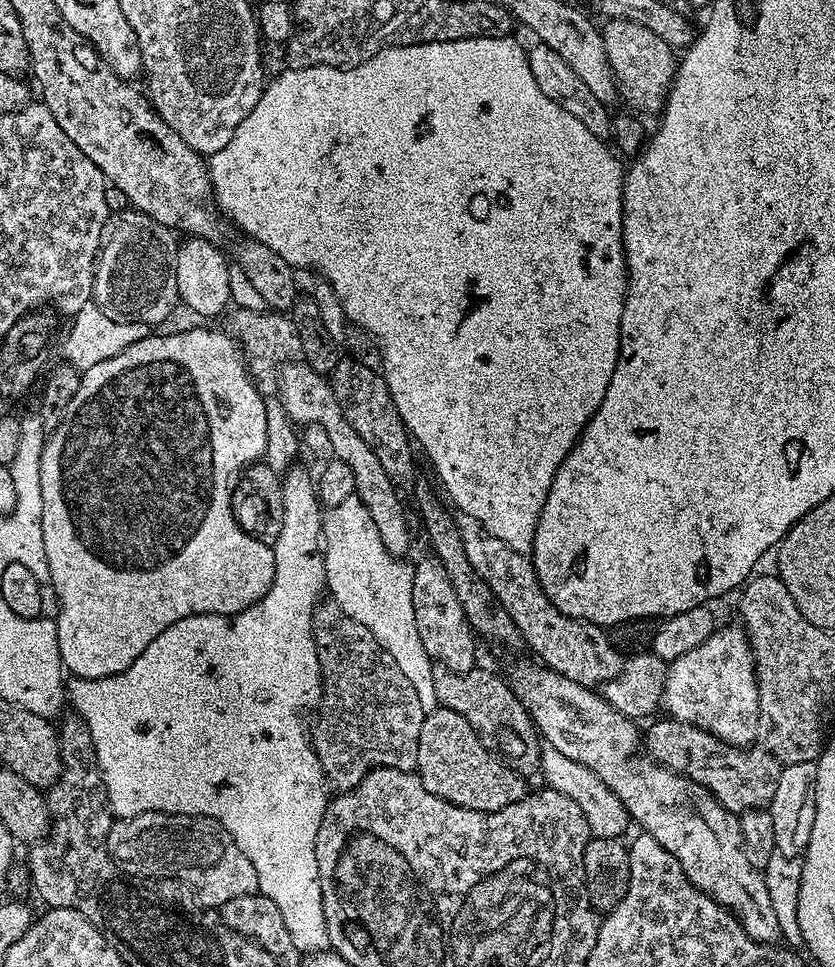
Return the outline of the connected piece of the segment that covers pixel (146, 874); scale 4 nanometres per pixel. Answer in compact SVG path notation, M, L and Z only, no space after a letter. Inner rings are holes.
M147 812L125 820L116 818L108 831L108 853L125 876L139 876L145 880L181 880L189 884L195 899L205 908L219 910L226 902L242 898L242 894L260 891L258 873L254 871L250 858L238 850L238 842L234 842L234 838L230 838L230 834L226 834L226 830L214 818L169 812Z

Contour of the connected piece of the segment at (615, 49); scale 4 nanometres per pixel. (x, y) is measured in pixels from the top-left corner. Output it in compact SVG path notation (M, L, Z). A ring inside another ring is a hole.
M609 19L603 25L606 56L610 62L612 77L616 80L616 90L621 101L625 100L637 113L664 111L664 102L668 99L668 89L676 76L677 53L654 30L638 26L638 22ZM640 111L640 112L639 112Z

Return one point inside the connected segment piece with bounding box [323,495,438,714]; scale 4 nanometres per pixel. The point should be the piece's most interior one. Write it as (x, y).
(375, 587)

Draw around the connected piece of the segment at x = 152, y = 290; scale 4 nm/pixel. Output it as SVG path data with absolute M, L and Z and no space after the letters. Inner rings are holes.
M125 210L111 221L100 246L92 300L114 322L160 324L181 303L175 260L177 233L146 214Z

